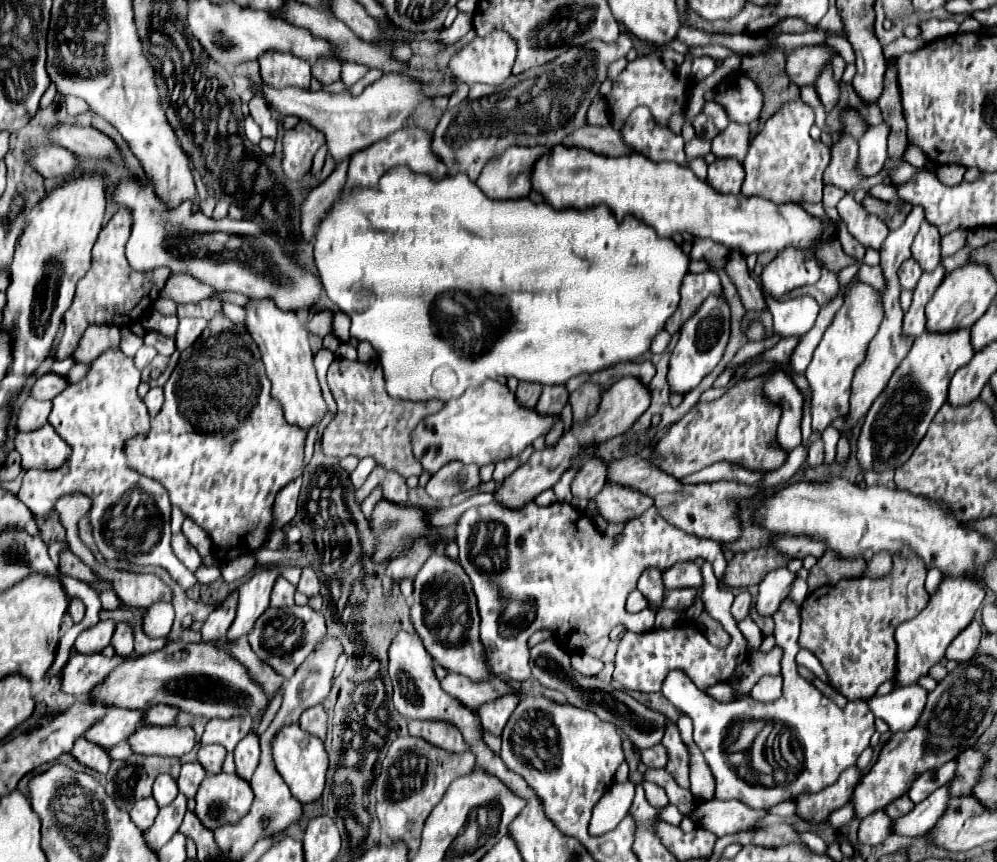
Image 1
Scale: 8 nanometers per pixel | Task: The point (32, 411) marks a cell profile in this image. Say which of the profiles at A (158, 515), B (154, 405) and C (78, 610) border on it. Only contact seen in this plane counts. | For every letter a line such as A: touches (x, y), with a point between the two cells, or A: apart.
A: touches (50, 411)
B: apart
C: apart

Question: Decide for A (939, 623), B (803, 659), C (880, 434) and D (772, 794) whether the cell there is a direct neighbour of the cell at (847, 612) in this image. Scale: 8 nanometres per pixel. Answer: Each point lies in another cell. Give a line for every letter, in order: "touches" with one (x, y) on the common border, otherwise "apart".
A: touches (894, 634)
B: touches (820, 662)
C: apart
D: touches (799, 628)

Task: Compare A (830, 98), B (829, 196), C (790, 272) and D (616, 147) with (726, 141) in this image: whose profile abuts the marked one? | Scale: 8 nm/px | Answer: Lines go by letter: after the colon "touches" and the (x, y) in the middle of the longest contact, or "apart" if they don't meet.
A: apart
B: apart
C: apart
D: apart

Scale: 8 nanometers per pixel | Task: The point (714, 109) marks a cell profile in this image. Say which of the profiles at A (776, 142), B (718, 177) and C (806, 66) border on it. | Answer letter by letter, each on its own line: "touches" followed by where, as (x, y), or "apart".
A: apart
B: apart
C: apart

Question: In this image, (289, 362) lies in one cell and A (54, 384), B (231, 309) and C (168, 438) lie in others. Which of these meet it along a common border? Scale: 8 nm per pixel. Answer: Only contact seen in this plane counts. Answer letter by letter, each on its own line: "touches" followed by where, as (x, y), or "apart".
A: apart
B: touches (244, 314)
C: touches (270, 390)

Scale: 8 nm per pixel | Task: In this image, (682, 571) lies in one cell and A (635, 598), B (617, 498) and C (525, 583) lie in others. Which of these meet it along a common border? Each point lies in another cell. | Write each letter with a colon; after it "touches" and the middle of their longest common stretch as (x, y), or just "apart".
A: apart
B: apart
C: touches (676, 562)

